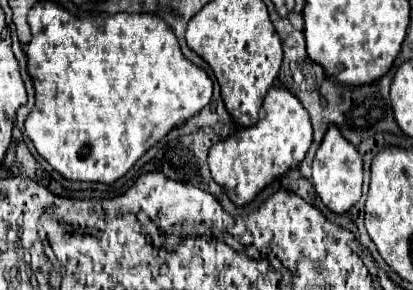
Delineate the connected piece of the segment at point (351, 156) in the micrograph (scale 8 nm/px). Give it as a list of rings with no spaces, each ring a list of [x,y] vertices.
[[[329,126],[317,154],[313,160],[313,186],[321,202],[333,210],[333,212],[347,212],[351,206],[355,206],[361,198],[361,186],[363,186],[363,162],[357,148],[341,134],[337,126]]]

